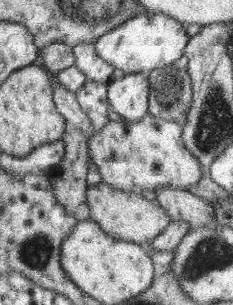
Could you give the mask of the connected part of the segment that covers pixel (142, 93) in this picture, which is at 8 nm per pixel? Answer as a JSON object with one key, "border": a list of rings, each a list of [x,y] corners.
{"border":[[[149,72],[125,74],[109,84],[111,106],[124,120],[139,121],[150,113]]]}

